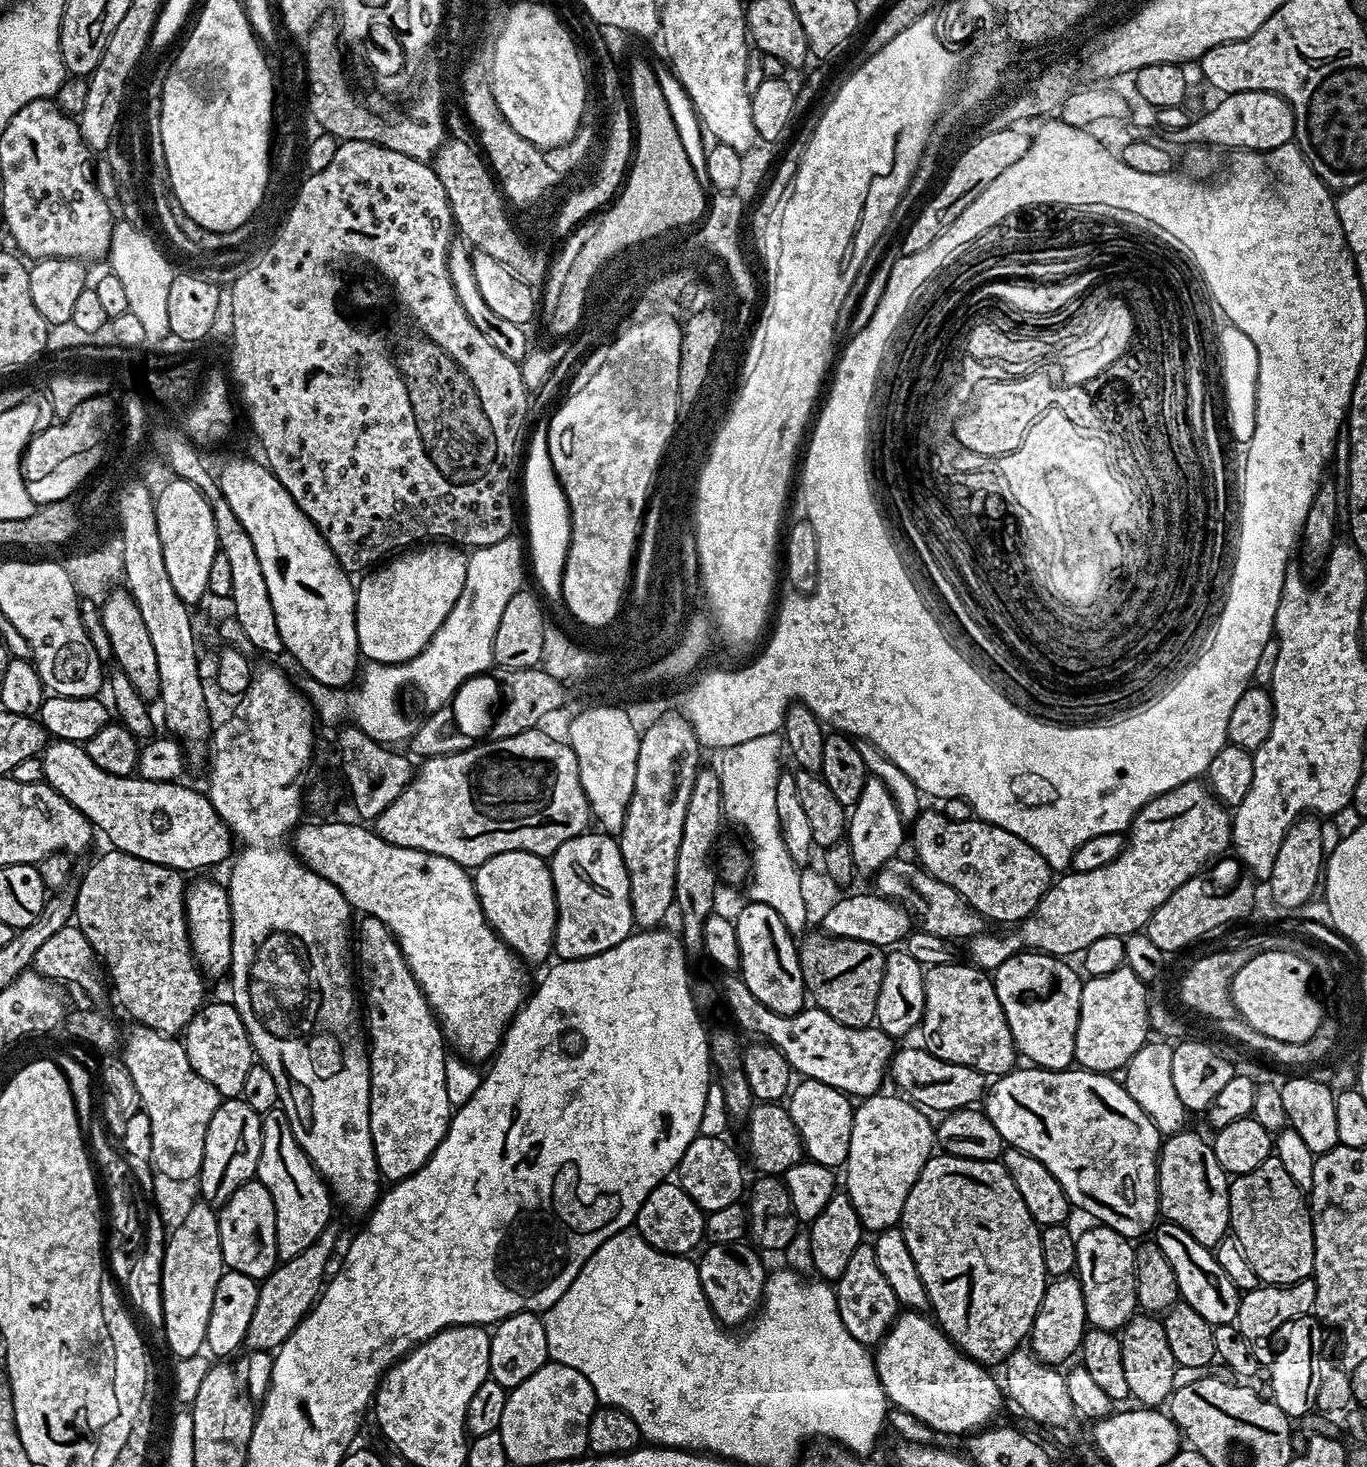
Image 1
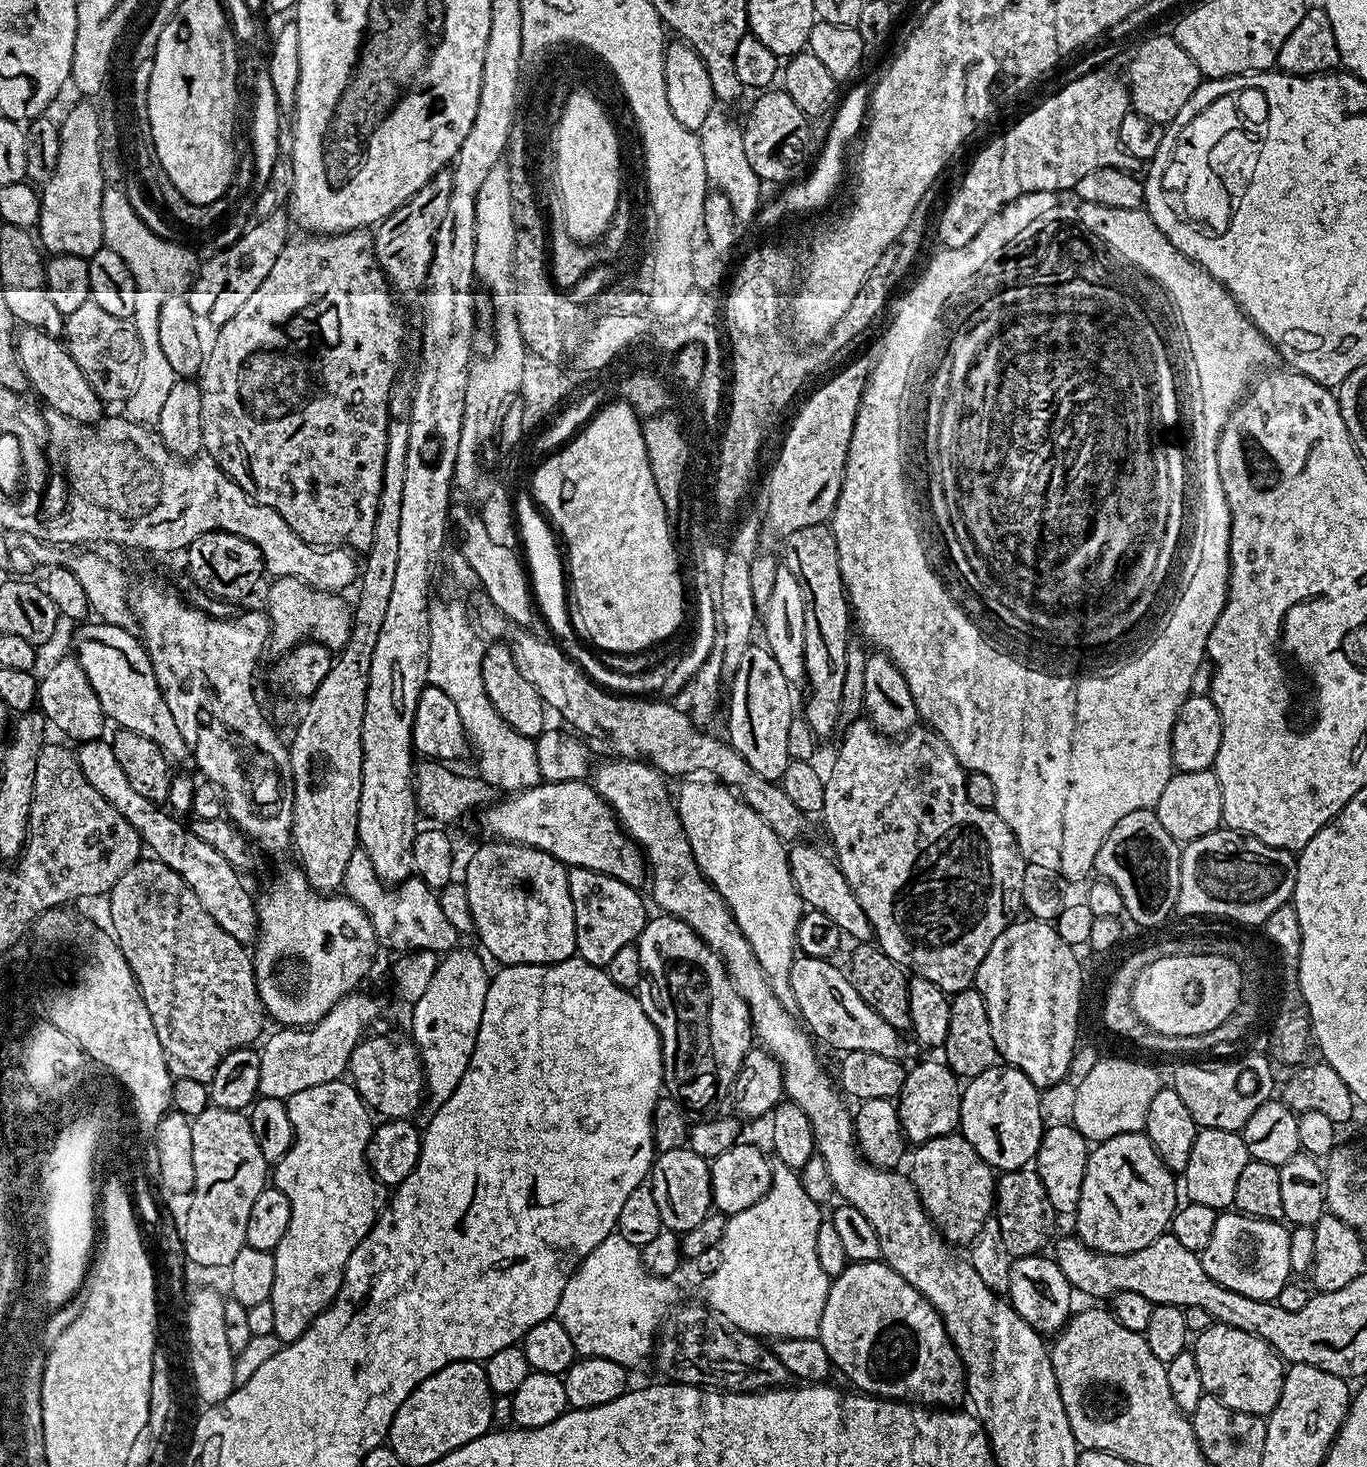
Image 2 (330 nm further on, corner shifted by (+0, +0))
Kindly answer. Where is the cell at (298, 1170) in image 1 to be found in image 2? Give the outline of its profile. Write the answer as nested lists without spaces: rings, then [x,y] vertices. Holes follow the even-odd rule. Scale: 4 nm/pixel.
[[[344,1078],[322,1082],[322,1086],[298,1090],[298,1094],[291,1096],[286,1103],[290,1126],[294,1126],[294,1142],[274,1165],[274,1186],[290,1198],[290,1226],[286,1234],[282,1234],[282,1242],[278,1242],[274,1253],[271,1299],[274,1306],[272,1334],[281,1342],[298,1339],[314,1318],[330,1307],[344,1281],[346,1262],[350,1262],[354,1246],[366,1238],[390,1199],[389,1189],[368,1169],[368,1143],[372,1137],[374,1116],[357,1094],[355,1084]]]

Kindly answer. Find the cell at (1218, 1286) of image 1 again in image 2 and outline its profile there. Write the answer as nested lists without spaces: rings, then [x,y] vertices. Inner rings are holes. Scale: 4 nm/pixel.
[[[1235,1210],[1221,1211],[1216,1217],[1214,1234],[1210,1236],[1210,1242],[1206,1242],[1206,1250],[1199,1253],[1202,1270],[1206,1270],[1206,1274],[1210,1274],[1210,1278],[1214,1278],[1214,1282],[1218,1282],[1226,1290],[1234,1290],[1234,1294],[1246,1294],[1246,1298],[1255,1300],[1275,1301],[1282,1286],[1289,1284],[1293,1275],[1288,1234],[1289,1229],[1281,1221],[1259,1220]]]

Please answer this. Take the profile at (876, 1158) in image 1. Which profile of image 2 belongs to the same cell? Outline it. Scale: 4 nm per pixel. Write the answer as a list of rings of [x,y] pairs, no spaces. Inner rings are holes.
[[[924,1060],[909,1067],[898,1097],[900,1125],[905,1137],[916,1146],[939,1136],[953,1135],[960,1122],[961,1081],[947,1063],[937,1060]]]

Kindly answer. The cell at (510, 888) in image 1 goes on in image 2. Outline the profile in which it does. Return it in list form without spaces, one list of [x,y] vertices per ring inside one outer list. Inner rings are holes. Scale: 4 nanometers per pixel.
[[[484,842],[475,849],[466,864],[462,882],[466,886],[466,898],[470,898],[470,914],[474,918],[474,936],[497,960],[497,965],[557,964],[576,956],[576,927],[574,926],[574,902],[570,898],[568,868],[537,848],[525,844]]]

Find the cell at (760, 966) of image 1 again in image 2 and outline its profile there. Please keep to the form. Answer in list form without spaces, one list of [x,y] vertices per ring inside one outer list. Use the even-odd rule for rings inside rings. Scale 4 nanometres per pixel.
[[[653,915],[644,925],[638,947],[642,958],[642,978],[638,995],[642,1010],[646,1010],[650,1022],[654,1022],[660,1035],[664,1063],[663,1091],[675,1098],[681,1108],[689,1113],[711,1113],[708,1111],[718,1107],[720,1099],[729,1095],[734,1078],[742,1066],[742,1058],[746,1058],[749,1048],[753,1047],[750,1010],[732,984],[720,955],[677,916]]]

